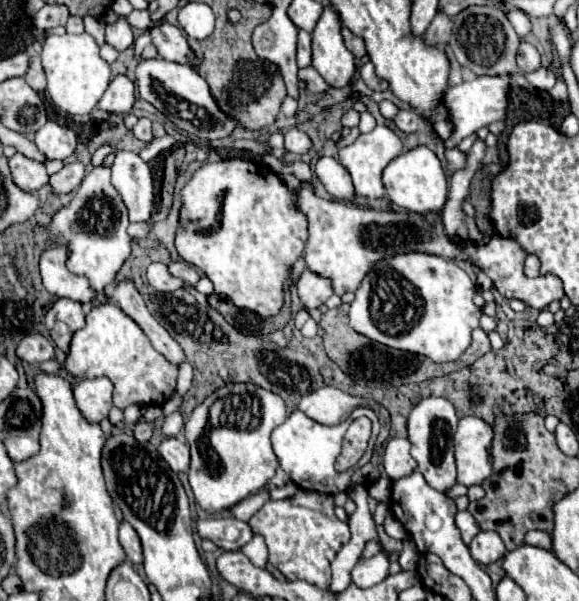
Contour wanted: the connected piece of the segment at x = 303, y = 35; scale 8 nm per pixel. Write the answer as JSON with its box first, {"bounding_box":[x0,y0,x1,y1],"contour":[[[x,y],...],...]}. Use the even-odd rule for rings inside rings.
{"bounding_box":[297,30,311,66],"contour":[[[299,30],[299,42],[297,42],[297,64],[309,66],[311,64],[311,34],[305,30]]]}

